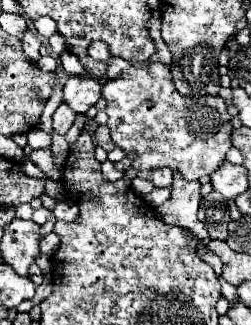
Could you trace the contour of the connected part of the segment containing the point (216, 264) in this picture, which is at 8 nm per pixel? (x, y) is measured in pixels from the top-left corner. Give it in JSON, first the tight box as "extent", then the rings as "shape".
{"extent":[198,245,223,276],"shape":[[[203,245],[199,246],[198,249],[198,255],[200,255],[199,257],[203,261],[211,265],[211,267],[215,271],[215,274],[217,276],[220,276],[222,274],[222,266],[223,266],[221,259],[219,258],[219,256],[217,256],[215,253],[213,253],[212,251],[210,251],[208,248],[205,247],[206,246]]]}

